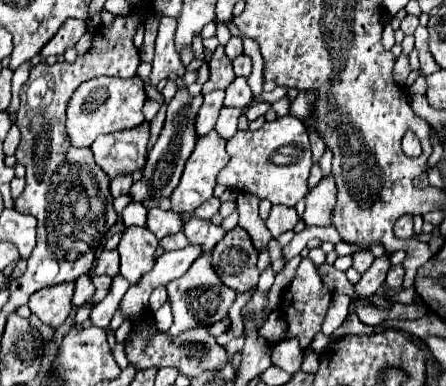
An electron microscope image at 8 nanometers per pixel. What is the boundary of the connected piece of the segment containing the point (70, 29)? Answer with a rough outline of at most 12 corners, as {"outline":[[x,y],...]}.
{"outline":[[67,19],[55,33],[41,59],[63,55],[83,37],[86,23]]}

